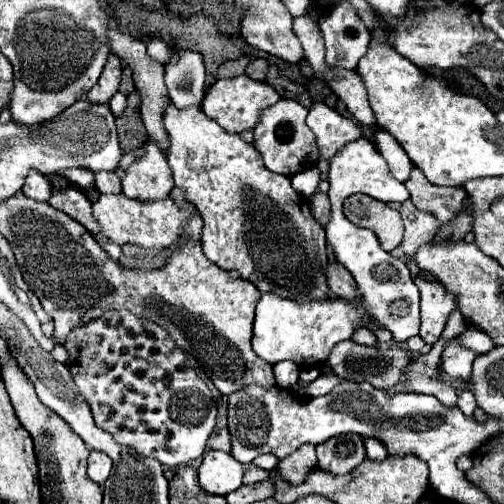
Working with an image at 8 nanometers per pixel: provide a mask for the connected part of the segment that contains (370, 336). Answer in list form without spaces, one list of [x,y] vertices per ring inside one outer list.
[[[358,329],[354,333],[354,343],[360,343],[360,345],[368,345],[368,347],[378,347],[378,341],[376,341],[376,335],[370,331],[370,329]]]

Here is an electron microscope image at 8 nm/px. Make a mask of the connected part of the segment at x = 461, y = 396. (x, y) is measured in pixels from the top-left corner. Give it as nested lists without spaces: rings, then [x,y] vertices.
[[[470,389],[458,391],[458,407],[464,411],[464,415],[472,415],[476,409],[476,399]]]

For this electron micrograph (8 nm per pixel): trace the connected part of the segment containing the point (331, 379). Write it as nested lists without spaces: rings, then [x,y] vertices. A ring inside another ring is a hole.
[[[320,375],[316,381],[312,381],[308,387],[306,387],[306,393],[310,397],[320,397],[320,395],[326,395],[330,393],[336,385],[340,383],[340,379],[336,375]]]

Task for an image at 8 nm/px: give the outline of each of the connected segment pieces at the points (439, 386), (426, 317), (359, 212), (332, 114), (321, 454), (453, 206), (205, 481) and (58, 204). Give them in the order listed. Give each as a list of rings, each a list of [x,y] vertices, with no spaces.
[[[442,337],[428,355],[416,355],[412,363],[404,369],[404,375],[408,383],[398,383],[390,389],[386,389],[386,395],[396,393],[430,393],[436,399],[440,399],[446,407],[456,405],[456,391],[452,385],[438,379],[438,365],[440,365],[440,353],[446,345],[446,337]]]
[[[414,277],[414,283],[418,285],[422,293],[420,301],[420,315],[422,315],[422,327],[420,327],[420,337],[428,343],[434,345],[452,315],[452,311],[458,309],[456,295],[450,293],[440,281],[428,281],[424,277]]]
[[[362,193],[350,195],[344,201],[344,215],[354,225],[374,231],[384,251],[392,251],[402,243],[404,225],[400,213],[374,197]]]
[[[326,103],[310,107],[306,117],[308,127],[316,135],[316,145],[322,159],[332,159],[346,143],[362,137],[362,129],[348,117],[342,117]]]
[[[354,433],[338,435],[316,445],[316,453],[318,453],[318,467],[336,475],[350,473],[366,459],[364,441],[360,435]]]
[[[418,167],[412,169],[412,173],[404,185],[410,191],[412,203],[416,207],[420,207],[422,211],[436,215],[440,223],[448,223],[464,209],[466,191],[462,187],[432,185]]]
[[[208,451],[198,469],[200,487],[212,495],[228,495],[242,487],[244,465],[238,463],[230,453]]]
[[[64,189],[58,191],[50,197],[50,205],[68,213],[72,219],[76,219],[82,225],[90,225],[90,201],[86,199],[86,195],[80,189]]]

